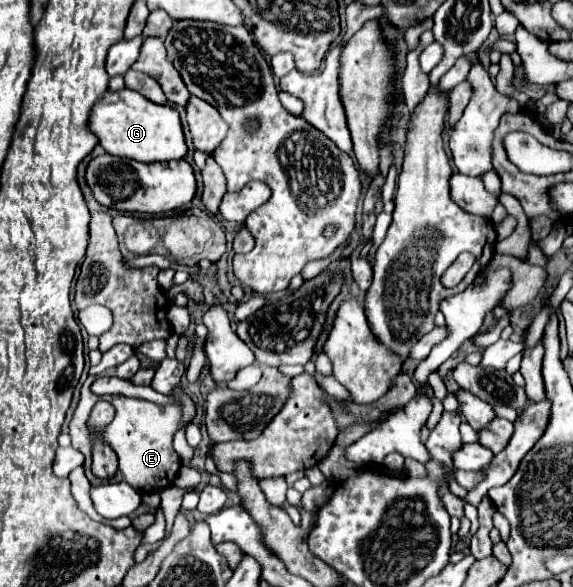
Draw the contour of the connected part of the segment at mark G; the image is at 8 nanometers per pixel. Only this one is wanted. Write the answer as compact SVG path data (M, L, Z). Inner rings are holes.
M122 88L106 90L90 110L88 130L98 136L100 146L114 156L132 158L138 162L166 162L180 160L186 154L186 142L180 126L180 116L172 106L158 106L142 94Z

